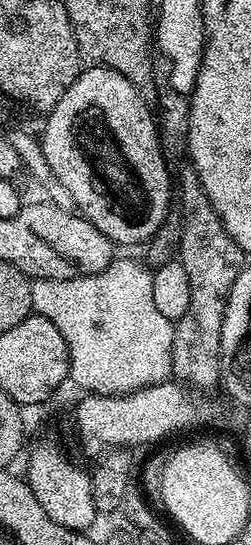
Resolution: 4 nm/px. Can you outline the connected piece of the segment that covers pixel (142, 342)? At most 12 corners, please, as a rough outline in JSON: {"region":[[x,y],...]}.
{"region":[[153,272],[31,280],[70,383],[126,396],[172,375]]}

